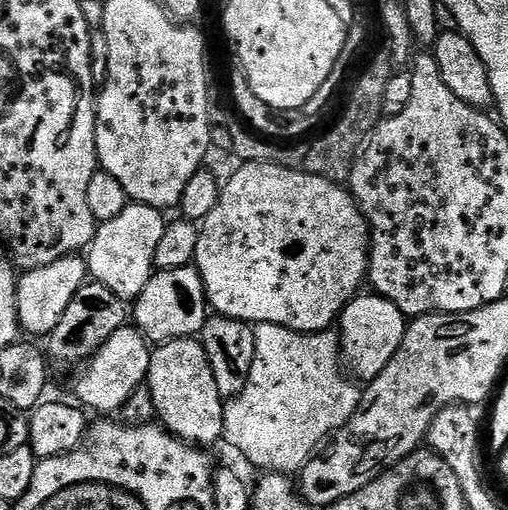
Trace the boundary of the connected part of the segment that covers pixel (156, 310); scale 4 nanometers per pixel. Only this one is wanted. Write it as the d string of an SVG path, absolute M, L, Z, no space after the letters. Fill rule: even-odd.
M195 265L156 270L134 301L134 325L152 344L173 342L179 338L196 338L209 316L208 297L202 276L196 271Z

